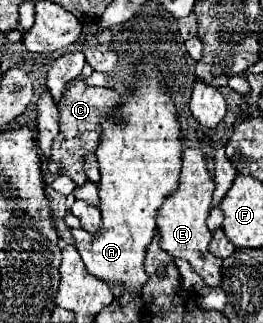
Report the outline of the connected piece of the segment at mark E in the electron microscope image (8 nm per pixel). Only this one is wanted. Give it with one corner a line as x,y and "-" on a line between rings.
186,149
182,155
182,173
180,173
178,189
170,193
166,201
160,205
156,223
160,231
160,247
172,257
186,259
208,287
218,287
222,281
222,259
214,257
208,251
212,233
206,227
206,217
212,209
212,193
214,193
214,185
202,151

